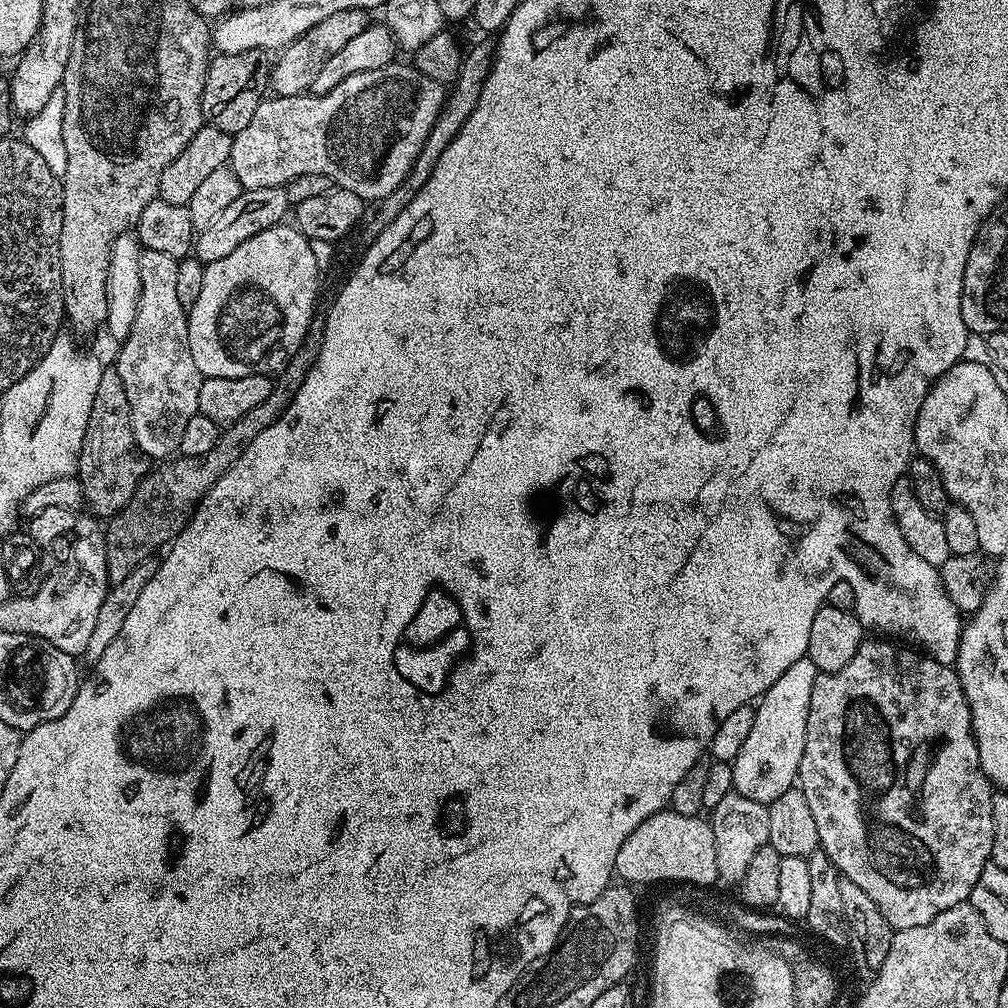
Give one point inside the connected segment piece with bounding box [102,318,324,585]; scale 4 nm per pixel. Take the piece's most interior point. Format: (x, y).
(166, 498)

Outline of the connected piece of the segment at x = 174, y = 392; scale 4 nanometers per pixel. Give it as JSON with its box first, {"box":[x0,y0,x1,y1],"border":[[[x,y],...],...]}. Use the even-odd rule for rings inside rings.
{"box":[114,249,202,462],"border":[[[143,249],[138,262],[138,274],[142,274],[142,294],[138,298],[138,318],[130,334],[119,345],[114,367],[122,386],[126,388],[126,398],[130,401],[130,426],[134,430],[134,442],[145,457],[153,456],[156,462],[164,462],[175,457],[180,451],[182,434],[190,418],[200,411],[198,390],[202,379],[198,366],[194,366],[194,354],[190,354],[188,337],[188,313],[178,302],[178,261],[170,254],[161,254],[158,250]]]}

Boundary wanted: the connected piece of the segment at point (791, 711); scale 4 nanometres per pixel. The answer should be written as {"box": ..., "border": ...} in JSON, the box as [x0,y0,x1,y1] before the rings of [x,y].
{"box":[731,658,818,805],"border":[[[807,658],[794,662],[766,690],[755,705],[754,726],[742,750],[738,750],[738,758],[731,761],[732,787],[738,795],[754,799],[764,805],[773,804],[786,790],[790,790],[800,774],[802,750],[806,746],[806,718],[810,714],[810,690],[814,690],[814,682],[818,673],[814,662]]]}

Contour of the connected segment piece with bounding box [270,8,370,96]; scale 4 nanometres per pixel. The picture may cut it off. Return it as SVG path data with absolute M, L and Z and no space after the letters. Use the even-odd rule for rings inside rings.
M354 8L352 10L338 10L338 14L332 14L330 18L320 22L306 34L302 34L298 39L289 44L275 57L274 63L270 68L270 88L278 96L302 96L311 89L314 78L346 46L346 42L351 42L362 30L366 30L370 23L369 13L363 8ZM277 58L277 60L276 60Z

